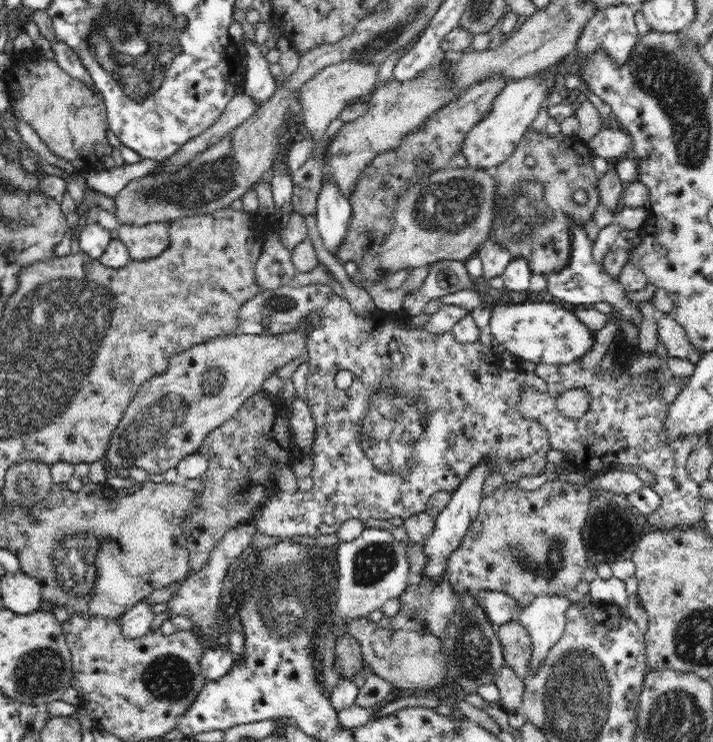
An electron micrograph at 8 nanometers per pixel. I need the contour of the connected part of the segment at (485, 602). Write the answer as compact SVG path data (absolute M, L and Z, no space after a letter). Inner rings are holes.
M478 590L475 600L484 609L487 619L494 628L512 622L519 618L519 611L515 600L505 592Z

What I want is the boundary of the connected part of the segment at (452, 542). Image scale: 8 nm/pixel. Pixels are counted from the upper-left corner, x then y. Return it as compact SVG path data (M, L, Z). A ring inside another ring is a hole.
M482 459L481 463L477 464L467 475L462 479L462 482L458 485L456 490L450 493L450 499L448 500L445 510L435 518L434 530L428 537L428 540L422 545L424 554L428 557L428 564L426 564L424 570L422 570L422 577L428 577L430 581L437 583L438 581L444 581L446 572L447 556L450 556L454 549L458 548L461 538L465 535L467 528L471 525L471 522L478 517L480 502L482 500L482 488L485 488L484 482L492 476L492 465Z

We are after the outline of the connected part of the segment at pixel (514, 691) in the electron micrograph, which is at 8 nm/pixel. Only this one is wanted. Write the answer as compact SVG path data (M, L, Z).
M502 665L494 675L494 682L500 693L499 702L509 711L520 711L525 683L510 666Z

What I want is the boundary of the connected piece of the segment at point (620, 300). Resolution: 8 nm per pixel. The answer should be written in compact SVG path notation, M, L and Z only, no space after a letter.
M571 220L569 224L572 228L572 254L570 254L570 262L566 268L560 271L550 273L546 276L548 281L546 290L555 302L566 302L576 306L594 306L596 303L607 302L612 308L620 309L620 313L624 315L626 321L631 320L636 326L642 324L643 314L638 308L638 304L631 302L625 296L627 292L616 282L614 278L608 275L605 270L598 266L592 256L592 249L595 246L593 241L587 236L587 232L582 226L572 226Z

